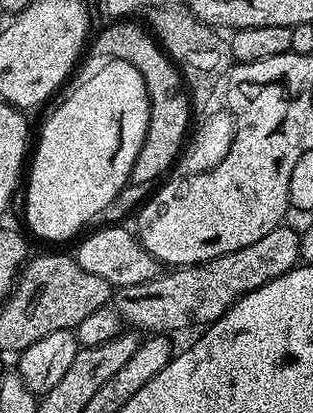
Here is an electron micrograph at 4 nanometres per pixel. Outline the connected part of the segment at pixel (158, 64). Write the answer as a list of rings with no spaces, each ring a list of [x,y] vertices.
[[[131,17],[116,18],[108,22],[111,23],[108,27],[103,27],[100,31],[98,28],[89,43],[89,51],[100,55],[100,60],[129,61],[129,65],[141,73],[145,89],[149,93],[149,129],[141,145],[141,153],[137,153],[137,161],[133,161],[130,178],[132,184],[151,183],[159,178],[162,180],[175,166],[193,123],[193,106],[191,107],[191,99],[187,96],[189,87],[183,81],[179,66],[167,55],[163,44],[150,30],[142,22],[139,24],[135,21]]]

